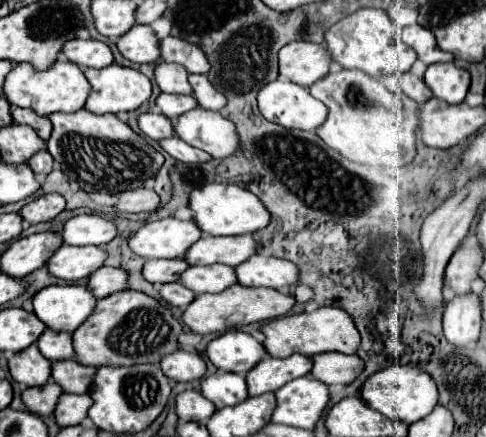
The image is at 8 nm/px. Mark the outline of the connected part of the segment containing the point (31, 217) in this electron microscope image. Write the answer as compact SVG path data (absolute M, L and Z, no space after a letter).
M52 193L52 195L42 195L42 197L30 201L28 205L24 205L20 215L30 225L36 225L42 221L52 221L60 211L64 211L64 207L66 207L64 197L58 193Z

